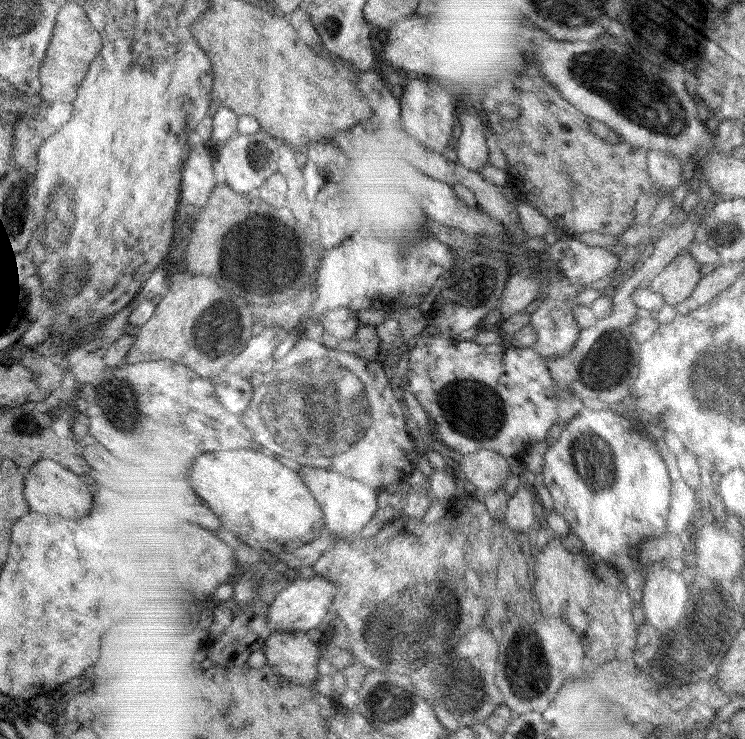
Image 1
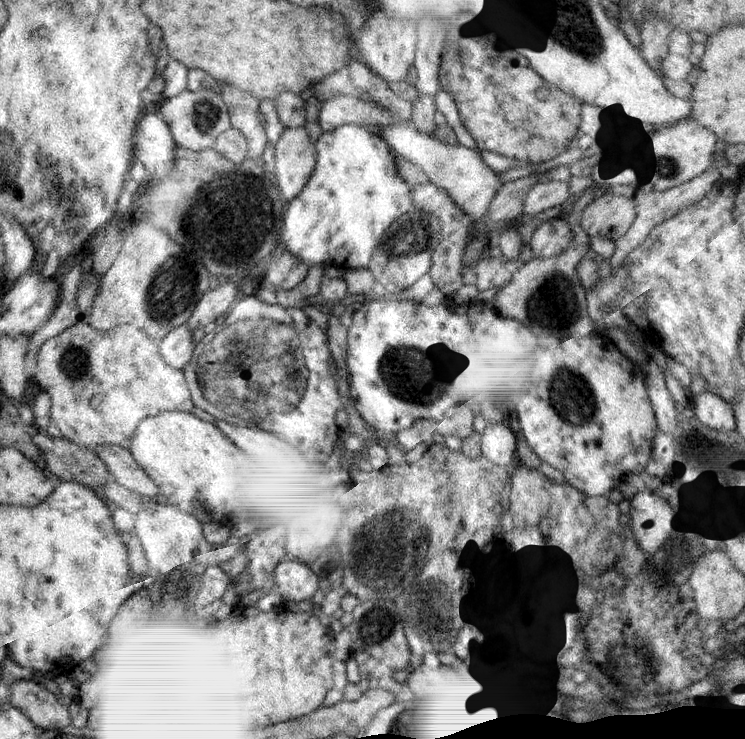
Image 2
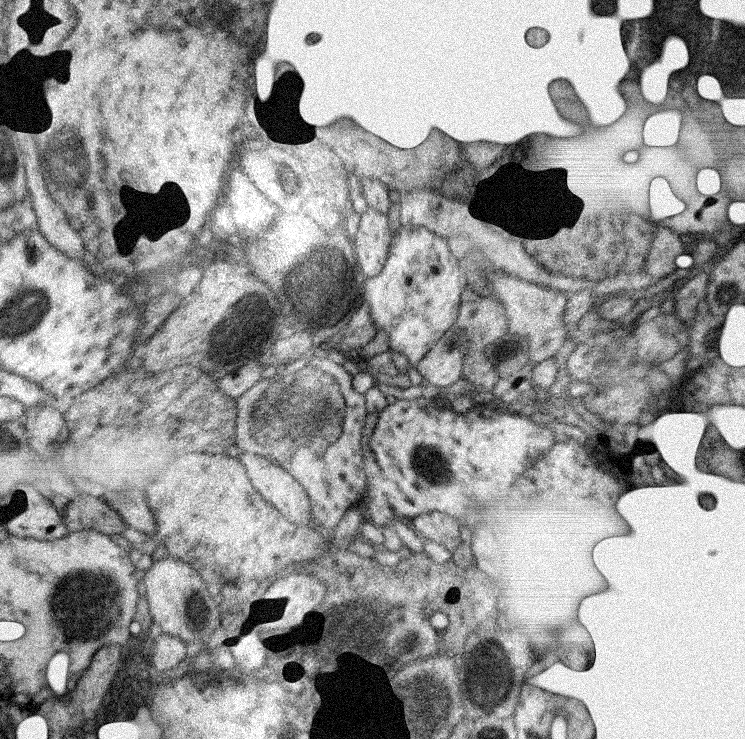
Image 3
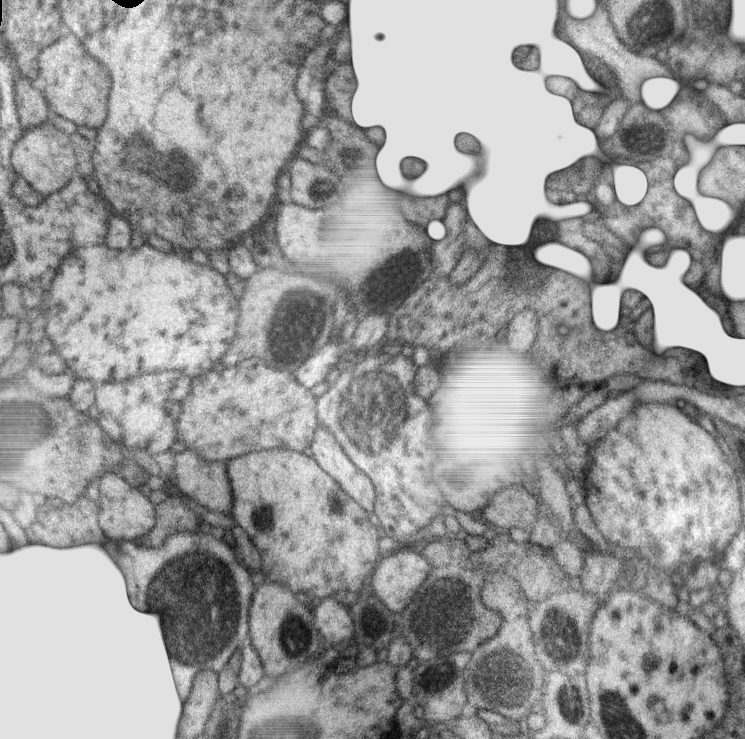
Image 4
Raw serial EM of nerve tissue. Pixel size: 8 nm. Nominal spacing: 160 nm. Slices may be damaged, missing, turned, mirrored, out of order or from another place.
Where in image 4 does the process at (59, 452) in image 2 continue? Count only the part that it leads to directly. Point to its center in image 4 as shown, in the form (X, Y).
(172, 517)

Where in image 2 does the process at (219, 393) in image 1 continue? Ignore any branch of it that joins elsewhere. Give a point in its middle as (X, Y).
(177, 349)

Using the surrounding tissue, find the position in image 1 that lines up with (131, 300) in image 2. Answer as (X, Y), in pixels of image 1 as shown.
(183, 337)

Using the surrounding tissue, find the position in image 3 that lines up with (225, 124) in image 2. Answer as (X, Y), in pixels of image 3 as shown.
(305, 187)

